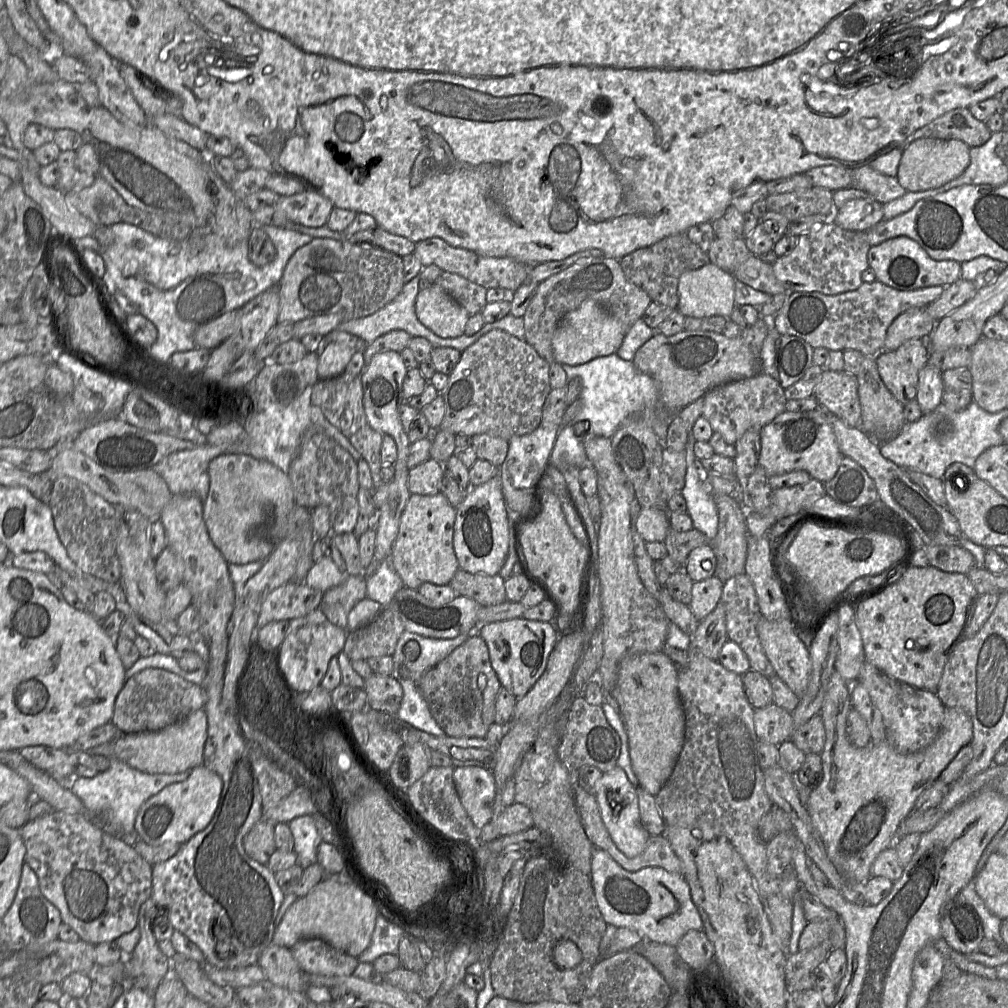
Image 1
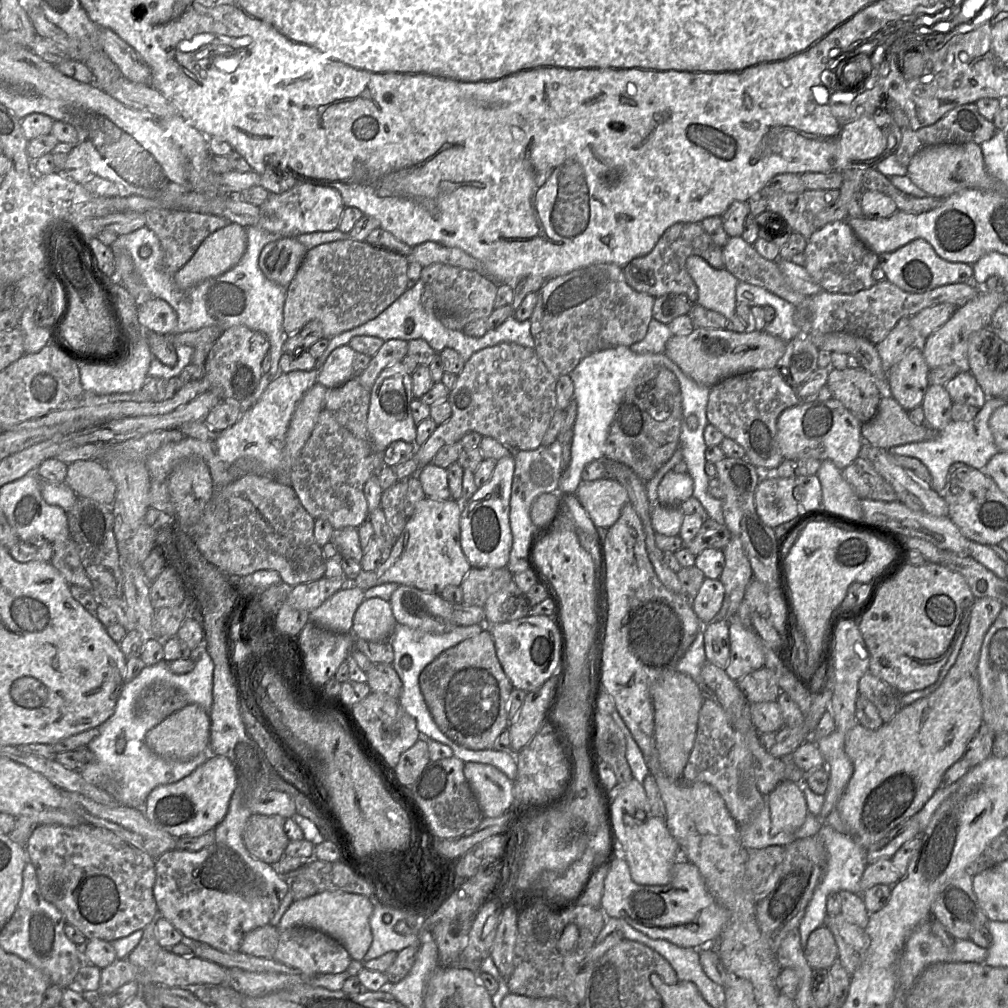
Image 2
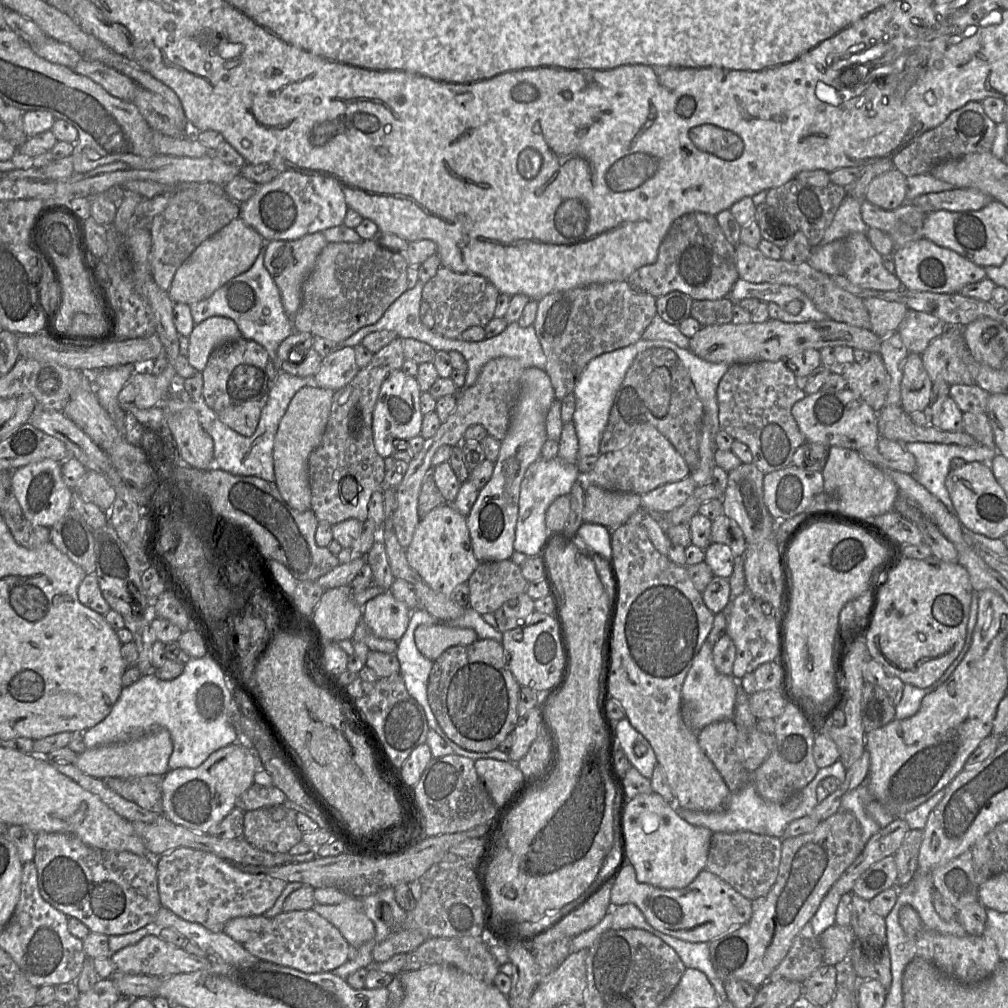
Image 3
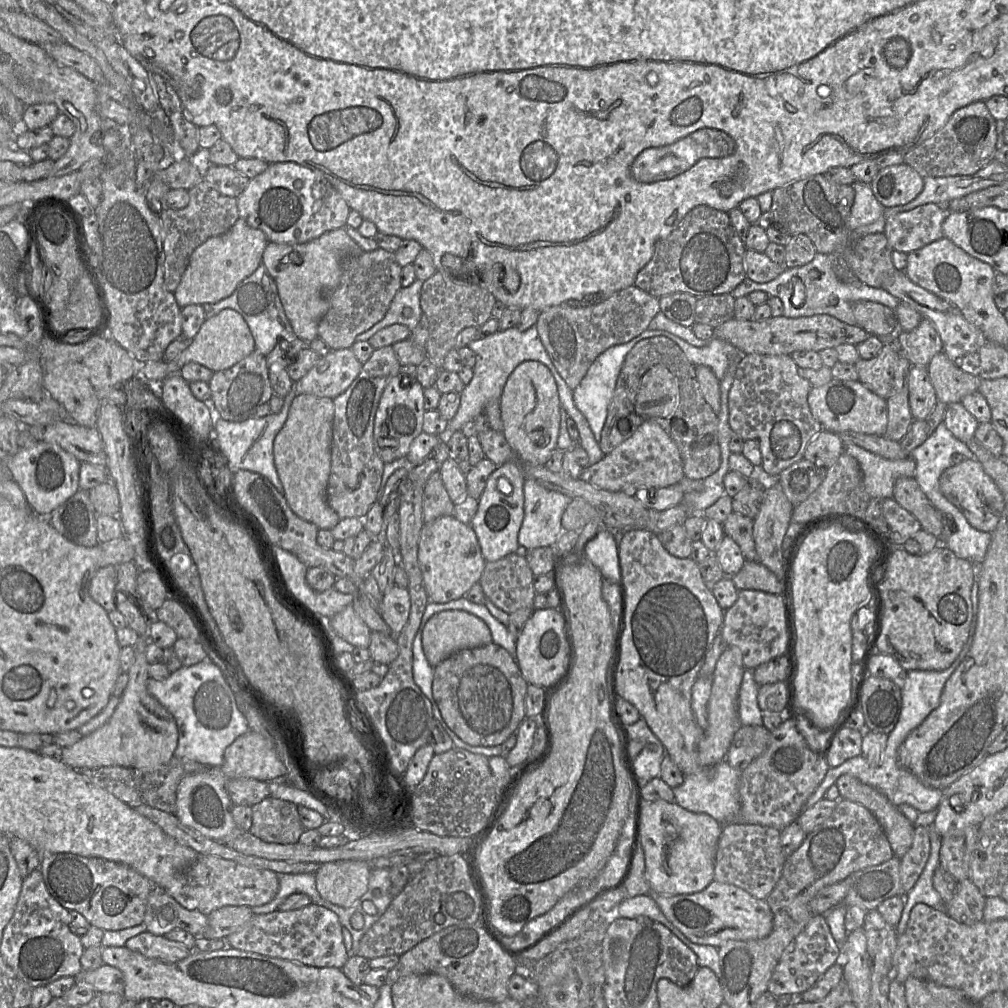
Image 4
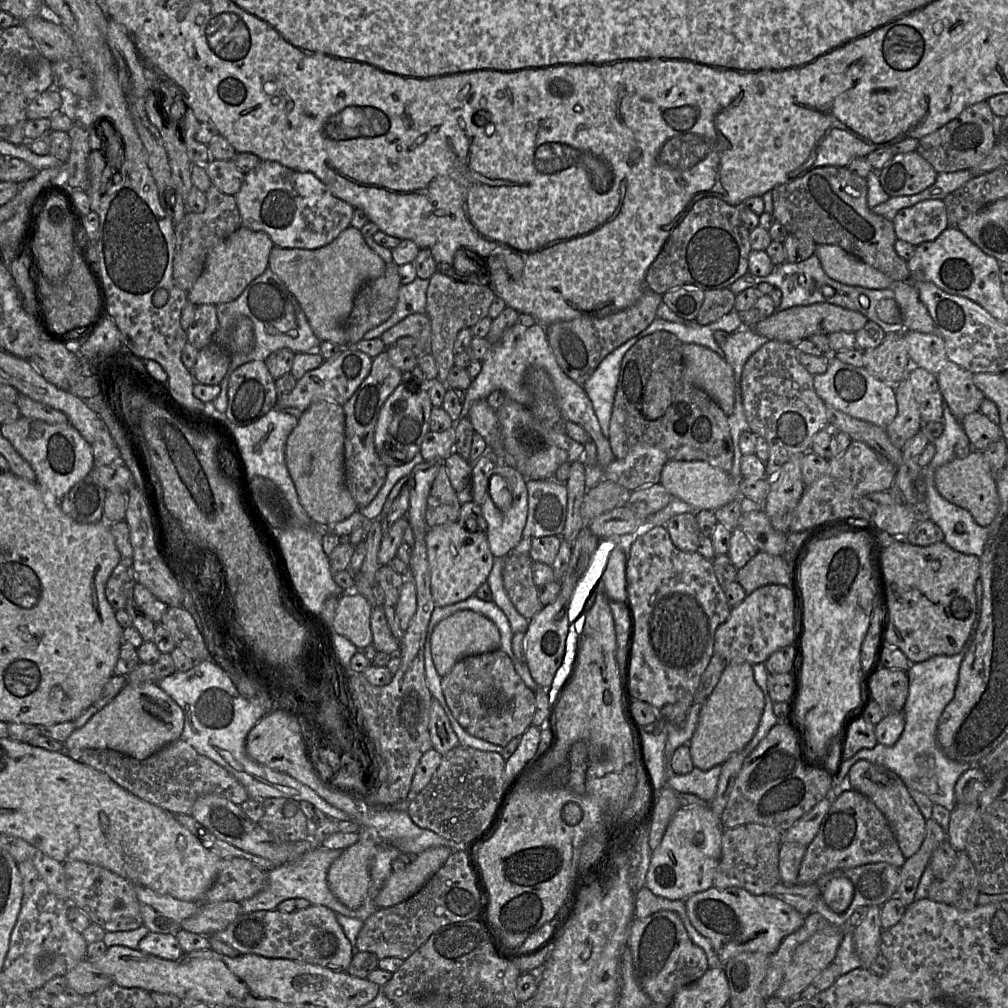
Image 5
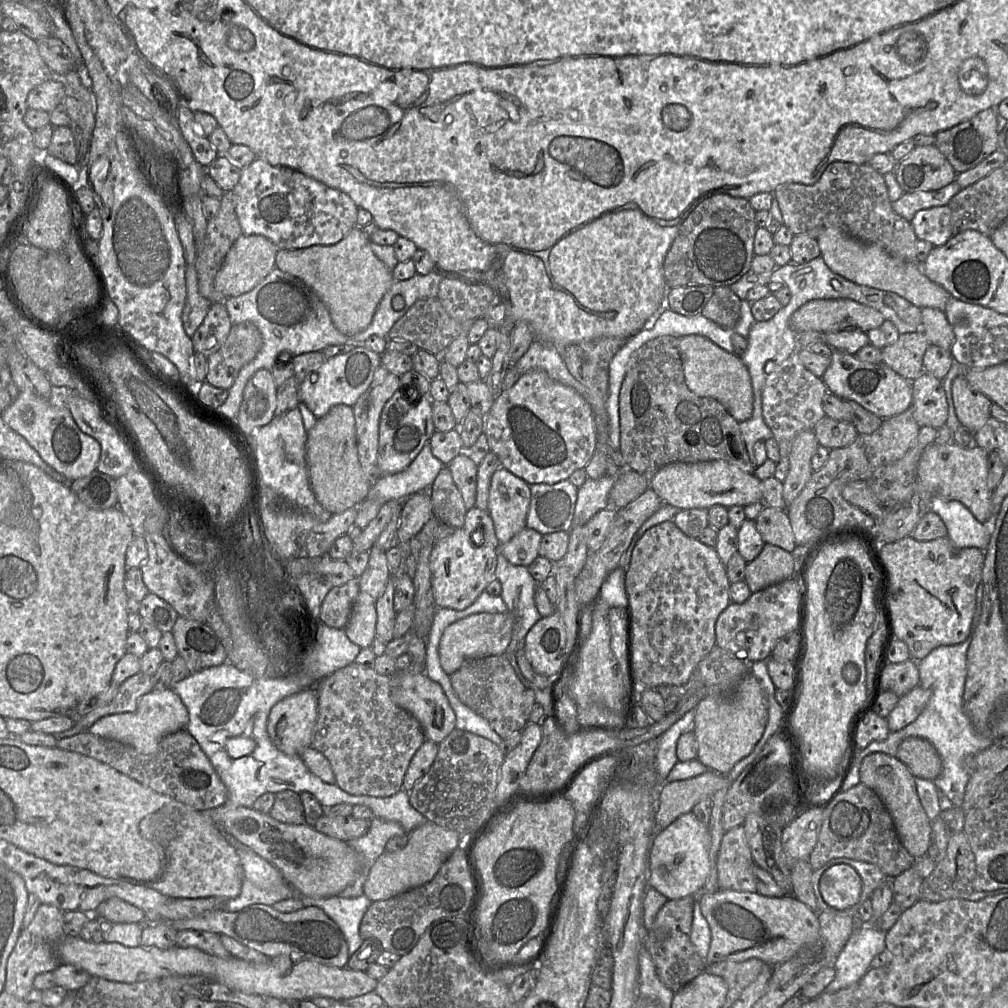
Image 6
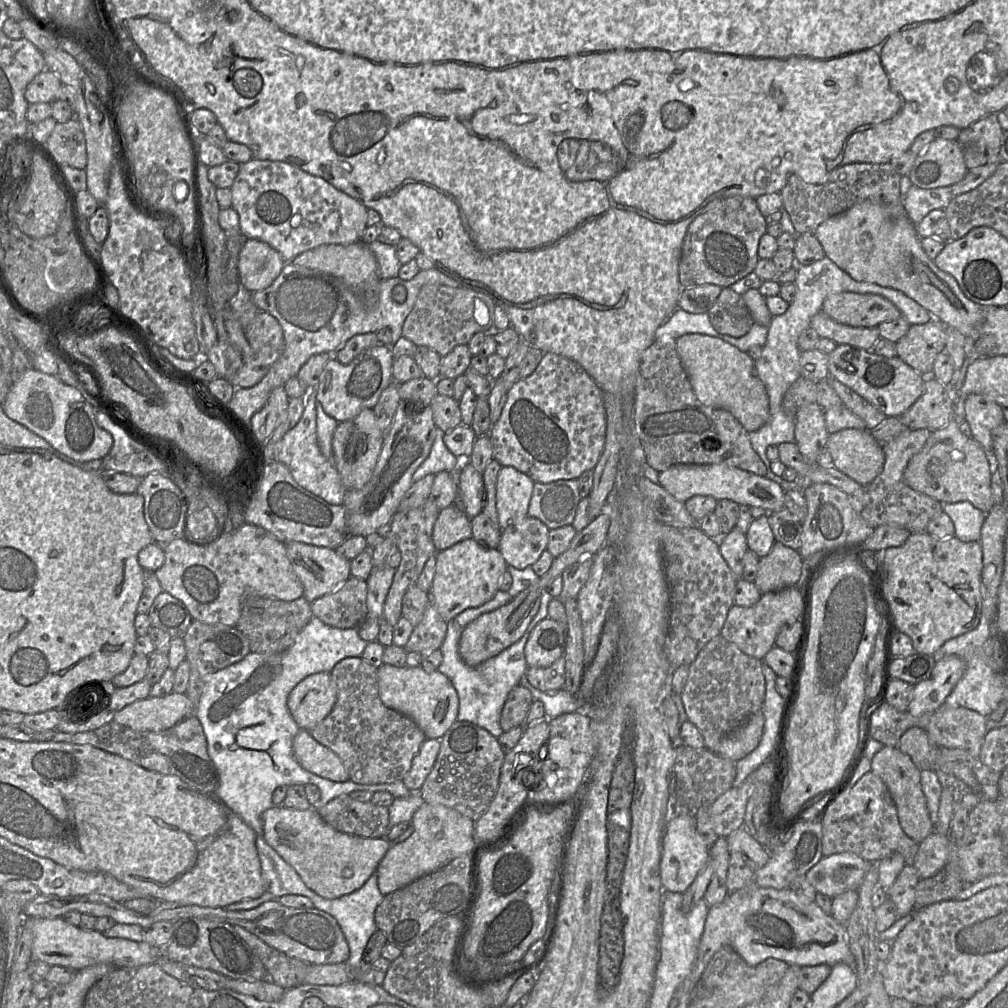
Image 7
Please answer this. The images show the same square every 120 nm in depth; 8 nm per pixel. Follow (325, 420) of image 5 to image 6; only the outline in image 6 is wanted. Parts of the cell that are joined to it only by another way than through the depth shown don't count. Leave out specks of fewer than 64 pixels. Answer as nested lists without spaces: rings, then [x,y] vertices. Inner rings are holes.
[[[343,404],[335,405],[326,415],[318,418],[315,425],[307,431],[305,450],[311,489],[316,500],[326,511],[338,514],[349,508],[357,507],[367,498],[370,480],[364,474],[358,458],[353,407]]]

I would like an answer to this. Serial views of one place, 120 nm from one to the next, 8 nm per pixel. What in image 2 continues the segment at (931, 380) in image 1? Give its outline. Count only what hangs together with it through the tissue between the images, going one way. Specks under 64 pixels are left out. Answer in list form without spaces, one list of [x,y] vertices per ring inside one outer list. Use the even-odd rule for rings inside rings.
[[[930,384],[921,403],[925,415],[925,423],[934,430],[943,429],[952,421],[952,404],[953,401],[945,386]]]

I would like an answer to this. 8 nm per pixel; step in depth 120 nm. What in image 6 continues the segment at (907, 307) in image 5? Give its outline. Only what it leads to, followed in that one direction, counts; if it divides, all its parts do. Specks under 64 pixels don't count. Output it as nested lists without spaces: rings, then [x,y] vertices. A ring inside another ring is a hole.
[[[921,308],[920,330],[925,334],[930,344],[940,346],[950,351],[955,341],[955,335],[945,313],[937,308]]]

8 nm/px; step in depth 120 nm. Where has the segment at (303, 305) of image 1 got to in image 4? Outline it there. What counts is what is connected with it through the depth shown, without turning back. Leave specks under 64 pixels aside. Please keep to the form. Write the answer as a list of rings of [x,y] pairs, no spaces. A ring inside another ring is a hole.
[[[378,247],[373,251],[363,251],[358,255],[346,255],[341,259],[341,279],[337,288],[329,294],[329,309],[318,325],[318,338],[327,343],[332,350],[351,348],[356,337],[380,322],[386,315],[397,291],[402,287],[402,266],[398,264],[395,253]]]

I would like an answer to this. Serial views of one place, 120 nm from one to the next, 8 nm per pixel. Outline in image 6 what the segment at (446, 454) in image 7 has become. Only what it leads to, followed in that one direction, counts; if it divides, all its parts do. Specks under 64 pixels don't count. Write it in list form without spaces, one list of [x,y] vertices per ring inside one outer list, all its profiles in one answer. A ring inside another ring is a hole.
[[[427,442],[405,470],[381,475],[371,486],[367,499],[376,500],[381,504],[388,501],[404,501],[414,493],[429,490],[444,466],[433,455]]]

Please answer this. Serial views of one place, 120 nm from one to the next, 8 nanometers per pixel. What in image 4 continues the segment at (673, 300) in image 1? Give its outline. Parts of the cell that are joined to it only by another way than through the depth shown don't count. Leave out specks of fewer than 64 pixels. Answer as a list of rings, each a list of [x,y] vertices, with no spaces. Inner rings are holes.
[[[706,205],[690,210],[672,233],[656,243],[649,262],[638,272],[634,286],[657,298],[676,292],[689,293],[695,297],[731,293],[745,278],[744,240],[737,234],[727,212]]]

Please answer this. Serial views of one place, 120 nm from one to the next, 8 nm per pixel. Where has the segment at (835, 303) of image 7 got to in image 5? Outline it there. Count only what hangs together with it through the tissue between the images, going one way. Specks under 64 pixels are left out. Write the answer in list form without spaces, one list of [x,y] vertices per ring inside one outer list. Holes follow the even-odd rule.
[[[815,303],[806,306],[795,306],[784,311],[776,311],[772,316],[751,327],[758,334],[770,341],[797,344],[814,335],[830,335],[834,332],[856,333],[863,329],[869,319],[860,312],[845,309],[831,303]]]

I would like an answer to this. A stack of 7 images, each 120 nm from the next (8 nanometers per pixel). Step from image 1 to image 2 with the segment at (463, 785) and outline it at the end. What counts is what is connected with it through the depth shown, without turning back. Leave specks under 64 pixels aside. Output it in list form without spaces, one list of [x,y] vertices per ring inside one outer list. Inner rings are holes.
[[[468,762],[463,773],[484,818],[495,818],[512,809],[514,781],[498,768]]]

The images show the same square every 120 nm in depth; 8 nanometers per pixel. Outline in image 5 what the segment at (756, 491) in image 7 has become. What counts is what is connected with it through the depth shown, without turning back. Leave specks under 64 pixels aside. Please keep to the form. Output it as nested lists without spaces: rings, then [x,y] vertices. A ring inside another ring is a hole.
[[[669,460],[663,467],[660,476],[662,485],[674,499],[680,499],[691,505],[696,511],[715,511],[730,502],[740,499],[739,480],[720,468],[704,461]]]

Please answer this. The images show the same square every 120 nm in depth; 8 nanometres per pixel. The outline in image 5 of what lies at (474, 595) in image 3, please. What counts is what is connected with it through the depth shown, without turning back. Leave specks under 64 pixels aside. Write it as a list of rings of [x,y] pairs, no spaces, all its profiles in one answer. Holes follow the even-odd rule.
[[[510,553],[504,557],[503,585],[516,610],[529,621],[542,610],[538,587],[532,576],[529,555]]]

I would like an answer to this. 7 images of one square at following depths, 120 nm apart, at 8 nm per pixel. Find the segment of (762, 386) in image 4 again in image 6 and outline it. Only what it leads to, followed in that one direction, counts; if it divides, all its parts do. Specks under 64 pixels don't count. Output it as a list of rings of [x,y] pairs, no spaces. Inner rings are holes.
[[[798,352],[780,364],[767,363],[766,373],[766,383],[762,391],[762,413],[780,451],[780,460],[773,477],[783,482],[789,472],[788,456],[793,440],[802,431],[813,430],[826,416],[823,400],[828,390],[821,377],[815,376],[805,368]]]

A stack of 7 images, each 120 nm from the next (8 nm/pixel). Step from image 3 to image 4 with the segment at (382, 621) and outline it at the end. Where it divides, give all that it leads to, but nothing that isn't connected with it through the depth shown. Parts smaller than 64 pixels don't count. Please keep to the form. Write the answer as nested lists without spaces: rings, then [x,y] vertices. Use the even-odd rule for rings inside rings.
[[[394,586],[383,593],[381,617],[389,626],[392,635],[398,635],[409,620],[411,601],[408,588]]]

